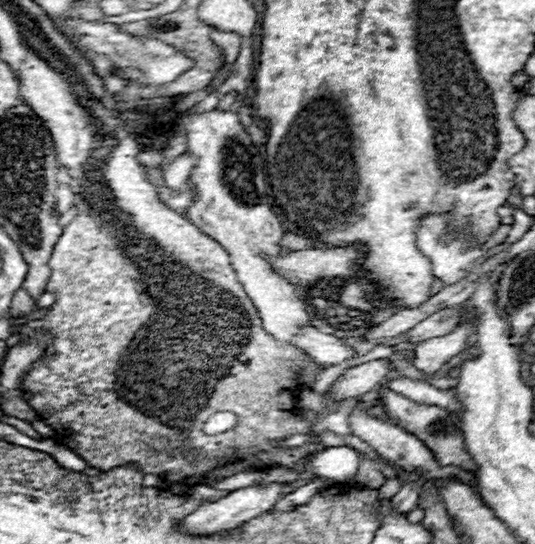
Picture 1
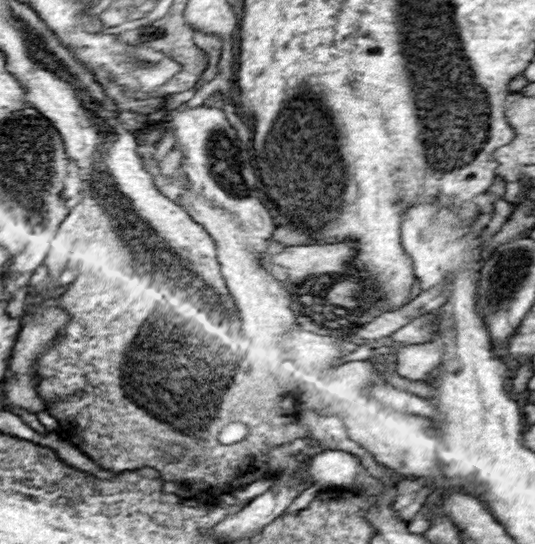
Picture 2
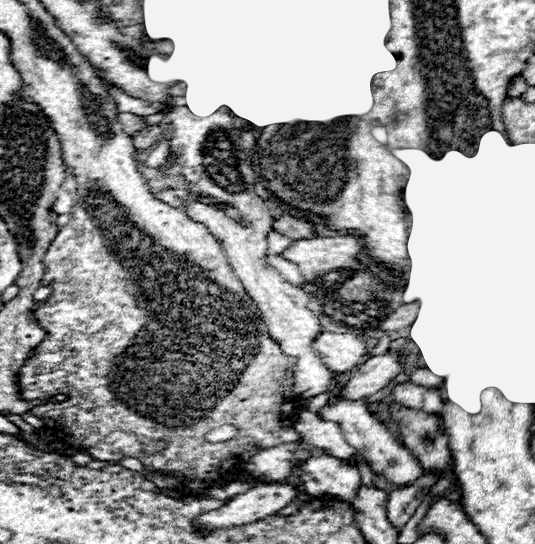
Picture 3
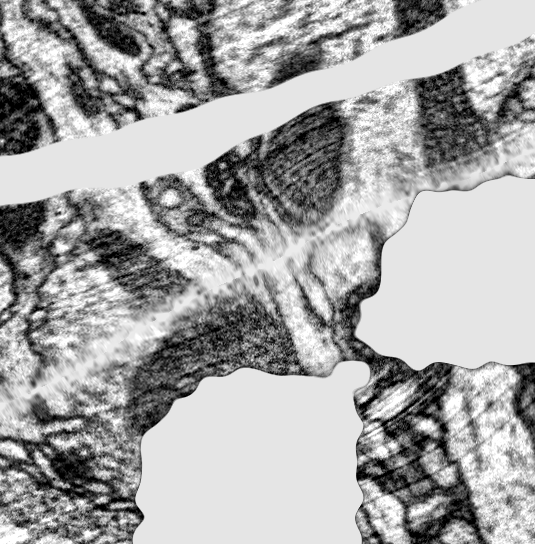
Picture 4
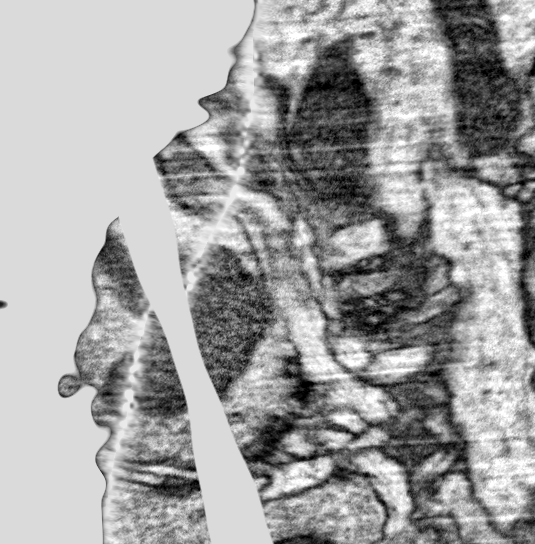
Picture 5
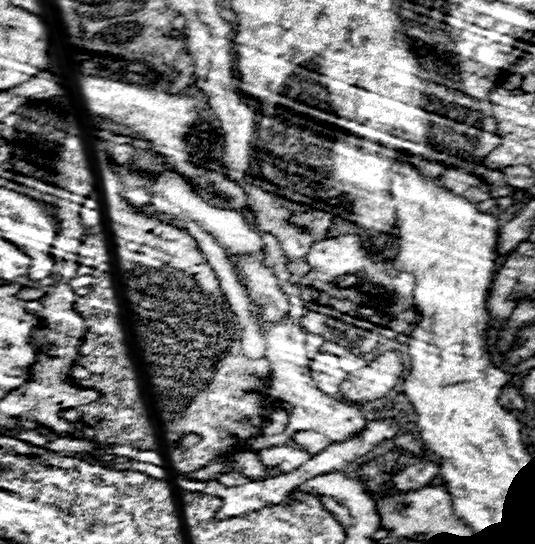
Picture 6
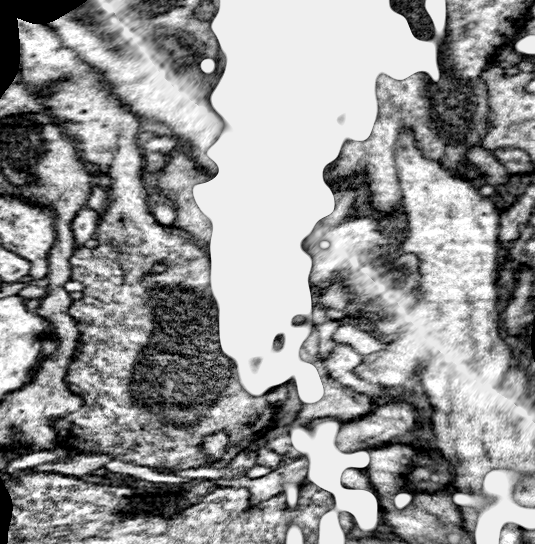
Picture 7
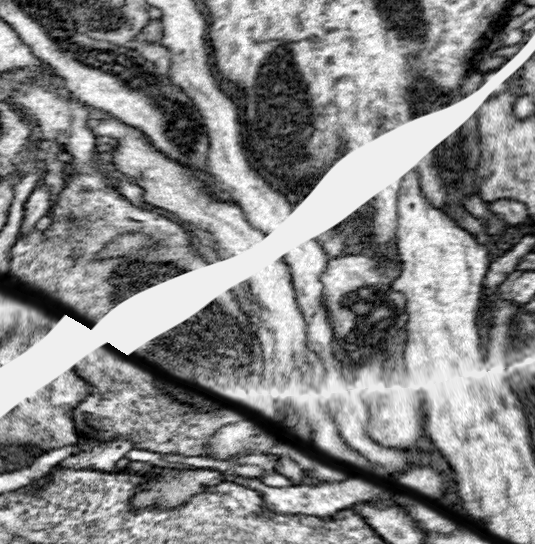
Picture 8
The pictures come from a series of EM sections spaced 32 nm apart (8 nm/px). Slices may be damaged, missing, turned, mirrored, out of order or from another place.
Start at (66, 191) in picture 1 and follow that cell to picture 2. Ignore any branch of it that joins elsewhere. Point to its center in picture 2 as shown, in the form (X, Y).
(73, 183)

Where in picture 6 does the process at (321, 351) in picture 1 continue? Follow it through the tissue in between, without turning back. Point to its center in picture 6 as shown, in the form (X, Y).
(326, 370)

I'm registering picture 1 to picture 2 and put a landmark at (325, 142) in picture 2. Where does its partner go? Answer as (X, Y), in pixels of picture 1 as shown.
(339, 144)

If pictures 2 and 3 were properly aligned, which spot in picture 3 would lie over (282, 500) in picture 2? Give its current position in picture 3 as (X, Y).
(269, 503)

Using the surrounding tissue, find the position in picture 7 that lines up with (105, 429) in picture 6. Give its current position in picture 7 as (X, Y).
(89, 441)

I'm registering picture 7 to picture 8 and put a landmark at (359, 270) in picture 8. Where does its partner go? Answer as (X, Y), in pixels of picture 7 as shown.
(365, 233)

